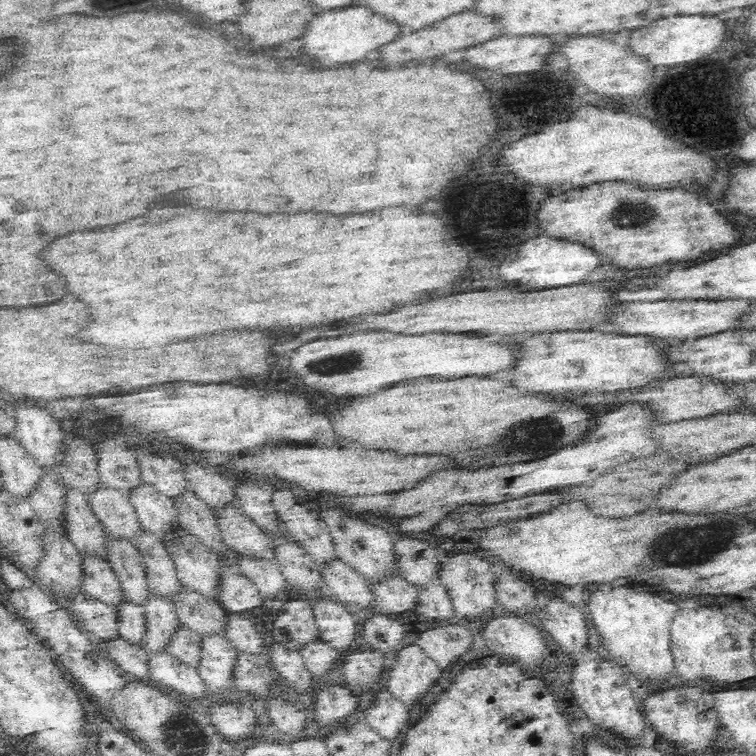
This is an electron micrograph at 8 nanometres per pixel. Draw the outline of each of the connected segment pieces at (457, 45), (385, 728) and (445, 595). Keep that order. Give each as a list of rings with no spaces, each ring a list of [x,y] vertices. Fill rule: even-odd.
[[[472,10],[468,12],[460,12],[456,16],[448,16],[428,28],[422,28],[414,34],[408,36],[400,36],[384,46],[378,48],[378,60],[386,62],[386,64],[398,64],[398,62],[410,62],[410,60],[418,60],[418,58],[432,58],[432,56],[442,56],[446,52],[452,50],[462,50],[462,48],[470,48],[476,44],[482,44],[486,40],[492,40],[498,34],[498,24],[492,22],[492,18],[484,18],[484,16],[476,16]]]
[[[387,688],[377,693],[375,704],[362,715],[378,736],[390,743],[398,740],[410,728],[410,710],[398,702]]]
[[[440,582],[434,583],[427,591],[419,591],[419,603],[415,612],[436,622],[444,620],[446,624],[459,623],[448,589]]]

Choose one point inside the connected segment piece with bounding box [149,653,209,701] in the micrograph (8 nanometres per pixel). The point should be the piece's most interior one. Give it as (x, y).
(186, 683)

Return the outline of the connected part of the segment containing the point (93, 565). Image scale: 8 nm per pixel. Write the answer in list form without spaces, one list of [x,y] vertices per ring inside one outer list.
[[[84,556],[83,563],[87,572],[84,575],[83,592],[88,597],[118,611],[126,600],[114,569],[109,563],[91,557]]]

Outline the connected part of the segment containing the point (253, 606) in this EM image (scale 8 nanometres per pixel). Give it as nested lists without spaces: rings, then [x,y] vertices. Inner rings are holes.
[[[237,562],[221,563],[221,601],[225,612],[246,617],[251,623],[263,626],[270,619],[257,610],[263,598],[259,590],[244,576]]]

